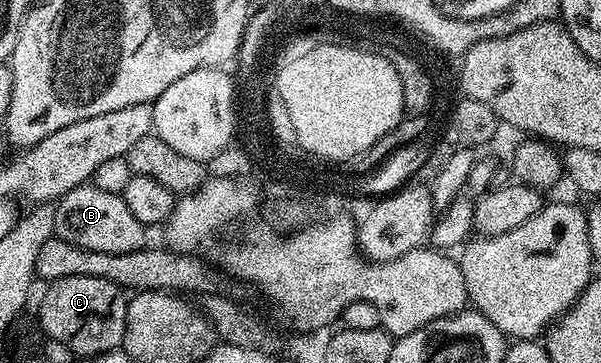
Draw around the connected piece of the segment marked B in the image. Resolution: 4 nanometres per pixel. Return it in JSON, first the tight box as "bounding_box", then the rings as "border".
{"bounding_box":[54,184,147,254],"border":[[[83,184],[72,188],[57,199],[54,206],[54,233],[73,246],[87,246],[96,252],[123,254],[143,249],[147,245],[147,227],[132,216],[120,194],[104,192],[99,186]]]}

